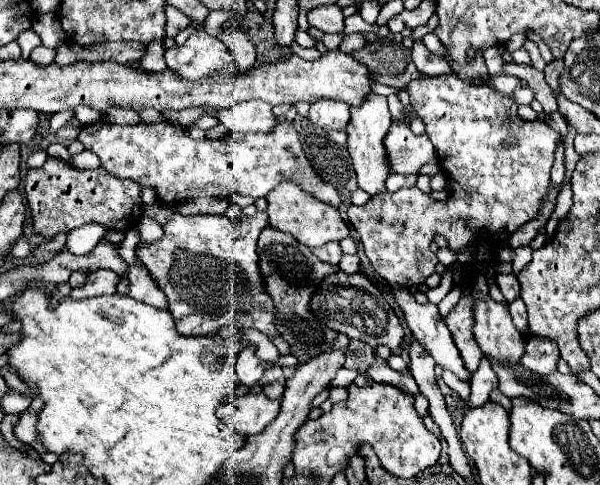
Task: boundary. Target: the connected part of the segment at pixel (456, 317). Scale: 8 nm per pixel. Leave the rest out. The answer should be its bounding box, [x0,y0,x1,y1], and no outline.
[446,295,482,373]

